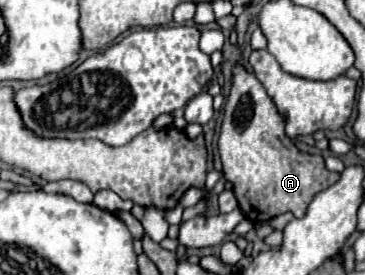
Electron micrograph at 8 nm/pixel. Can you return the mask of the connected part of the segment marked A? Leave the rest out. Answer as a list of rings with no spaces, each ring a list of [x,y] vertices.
[[[241,66],[233,70],[233,86],[219,132],[219,154],[223,176],[233,184],[233,194],[245,218],[253,222],[265,222],[285,212],[301,218],[305,216],[313,196],[339,180],[337,172],[329,172],[325,168],[323,156],[305,154],[291,142],[285,134],[285,120],[277,106],[261,82]]]

